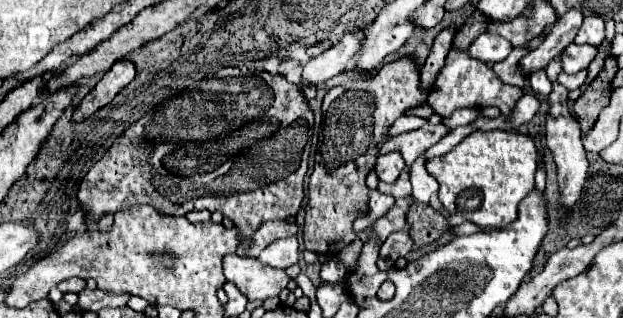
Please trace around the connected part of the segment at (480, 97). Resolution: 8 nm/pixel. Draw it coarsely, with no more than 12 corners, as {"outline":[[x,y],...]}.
{"outline":[[450,50],[428,104],[442,118],[458,108],[508,114],[522,88],[484,62]]}

